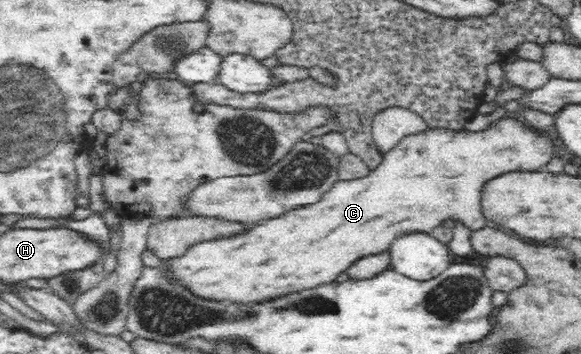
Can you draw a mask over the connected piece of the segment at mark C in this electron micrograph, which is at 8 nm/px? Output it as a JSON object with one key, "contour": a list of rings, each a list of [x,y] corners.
{"contour":[[[502,117],[493,125],[490,125],[490,127],[484,129],[484,131],[476,132],[465,129],[462,131],[444,131],[443,129],[429,128],[428,131],[424,131],[424,133],[408,135],[408,137],[404,137],[392,151],[384,153],[379,166],[374,170],[370,170],[366,177],[350,181],[338,180],[326,193],[324,193],[324,195],[322,195],[318,203],[314,203],[314,205],[298,207],[281,217],[272,219],[270,223],[262,223],[262,225],[250,227],[250,229],[248,229],[246,233],[242,233],[242,235],[232,235],[232,237],[216,239],[216,241],[206,241],[206,243],[202,243],[202,245],[198,245],[198,247],[192,247],[192,251],[188,251],[184,257],[168,261],[168,263],[174,263],[174,267],[178,267],[178,273],[176,273],[174,269],[169,269],[169,273],[171,273],[175,279],[180,277],[179,281],[190,283],[190,287],[194,287],[194,291],[198,291],[198,295],[206,295],[208,299],[238,299],[238,301],[270,299],[270,295],[282,295],[282,291],[300,291],[302,287],[318,287],[318,283],[328,283],[328,281],[332,283],[334,279],[339,280],[343,278],[346,275],[346,271],[355,261],[358,261],[358,259],[386,252],[390,248],[390,245],[392,245],[392,241],[396,240],[398,235],[402,235],[402,233],[418,231],[420,233],[430,234],[434,228],[442,225],[444,221],[452,219],[461,222],[466,228],[470,229],[471,233],[488,228],[488,221],[482,216],[482,209],[480,209],[479,201],[479,195],[484,183],[499,175],[514,171],[533,172],[543,170],[544,166],[550,163],[556,142],[556,137],[539,135],[539,133],[523,125],[523,122],[520,122],[518,118],[512,117]]]}

